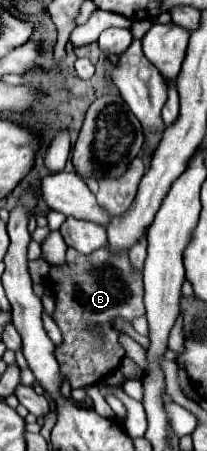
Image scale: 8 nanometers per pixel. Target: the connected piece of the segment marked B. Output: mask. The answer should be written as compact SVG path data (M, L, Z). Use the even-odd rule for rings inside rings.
M105 246L87 256L67 248L65 264L51 266L47 280L55 296L53 320L63 334L63 342L55 348L59 370L71 382L71 388L97 384L107 374L115 372L121 358L125 358L125 348L119 344L115 320L123 318L133 322L135 318L145 316L143 274L133 270L127 254L109 254ZM91 324L103 324L107 340L95 338L89 332Z

